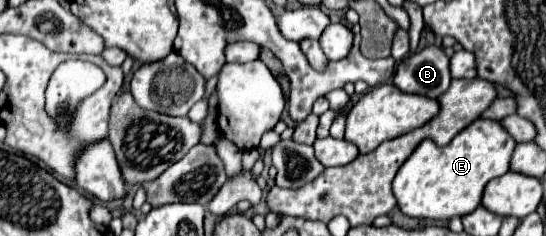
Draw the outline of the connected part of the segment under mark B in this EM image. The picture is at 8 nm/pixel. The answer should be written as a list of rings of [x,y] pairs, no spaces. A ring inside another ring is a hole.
[[[440,45],[408,55],[394,73],[394,85],[402,93],[424,95],[430,99],[440,97],[448,89],[450,81],[448,57],[442,53]]]

